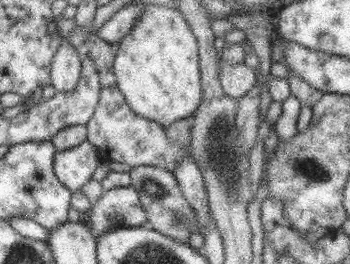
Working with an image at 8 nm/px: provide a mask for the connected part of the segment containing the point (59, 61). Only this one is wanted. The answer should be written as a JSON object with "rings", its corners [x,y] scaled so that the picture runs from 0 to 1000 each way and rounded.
{"rings":[[[183,148],[146,254],[149,326],[169,352],[220,333],[234,292],[237,193],[220,189],[209,167],[197,167],[194,148]]]}

